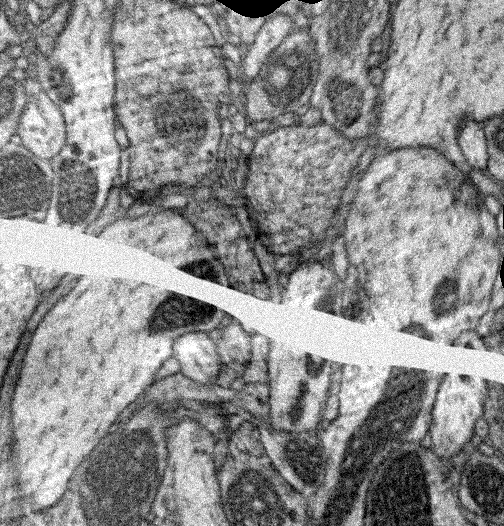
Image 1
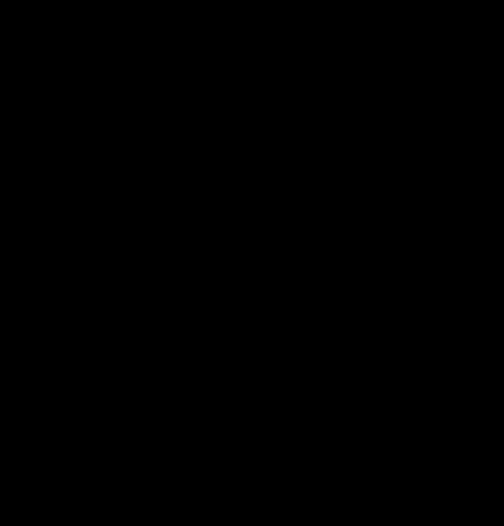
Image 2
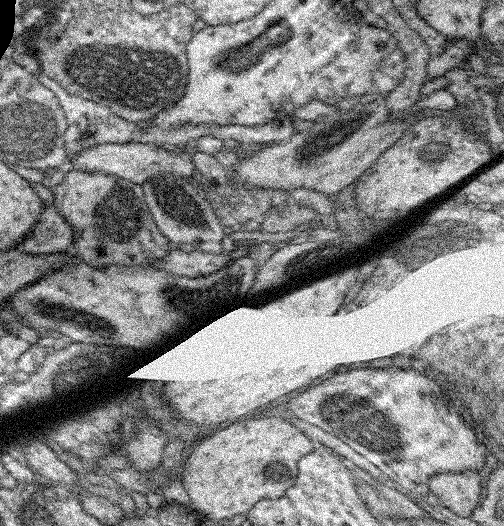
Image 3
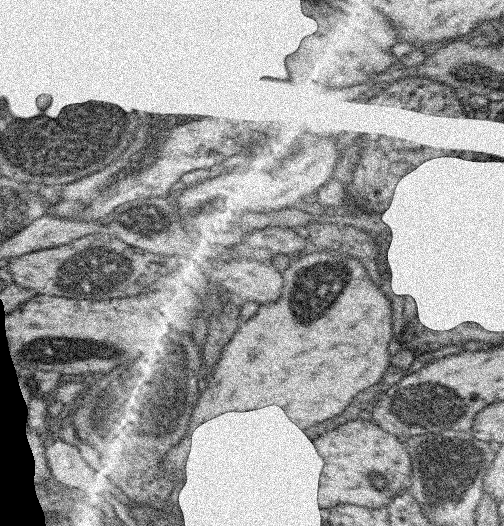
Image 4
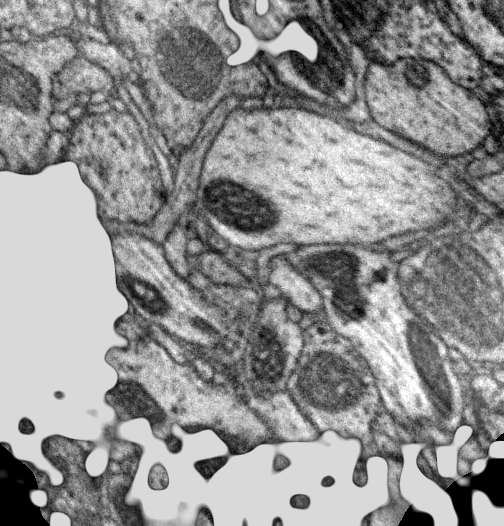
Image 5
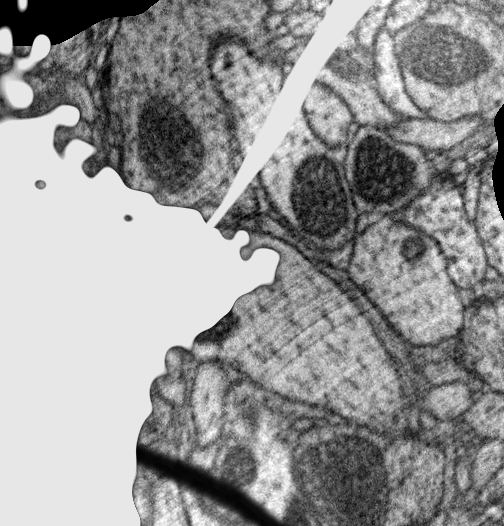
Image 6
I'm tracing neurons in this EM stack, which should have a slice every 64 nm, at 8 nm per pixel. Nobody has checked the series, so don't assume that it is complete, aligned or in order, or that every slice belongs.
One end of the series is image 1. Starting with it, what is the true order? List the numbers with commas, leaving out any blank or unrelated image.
1, 4, 6, 5, 3

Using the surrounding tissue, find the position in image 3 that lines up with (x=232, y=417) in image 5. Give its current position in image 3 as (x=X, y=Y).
(x=156, y=126)

